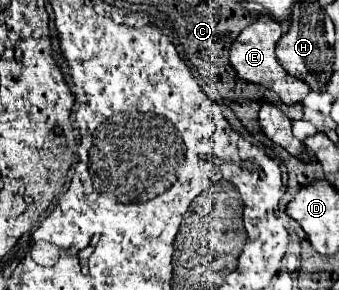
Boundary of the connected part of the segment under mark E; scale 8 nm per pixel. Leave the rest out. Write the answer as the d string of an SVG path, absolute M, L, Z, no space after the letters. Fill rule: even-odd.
M267 16L259 18L255 24L247 26L247 28L235 38L235 42L231 44L229 64L231 64L233 70L237 72L237 78L239 78L239 80L265 86L265 88L273 90L283 104L289 104L289 106L291 106L291 104L303 102L303 98L305 98L307 92L309 92L309 86L307 86L303 80L289 76L289 74L281 68L281 64L277 62L275 44L277 44L277 40L279 40L281 36L283 36L281 26L279 26L275 20L271 20L271 18L267 18Z

